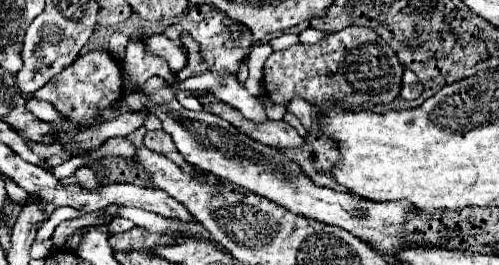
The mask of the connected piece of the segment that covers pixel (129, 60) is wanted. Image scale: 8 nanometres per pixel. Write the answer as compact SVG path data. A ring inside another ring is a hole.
M133 36L127 44L127 52L123 58L123 68L125 68L125 76L123 82L127 88L135 88L137 84L147 82L147 78L151 78L153 74L169 80L173 86L173 72L169 70L169 66L155 54L151 54L143 44L139 36Z

